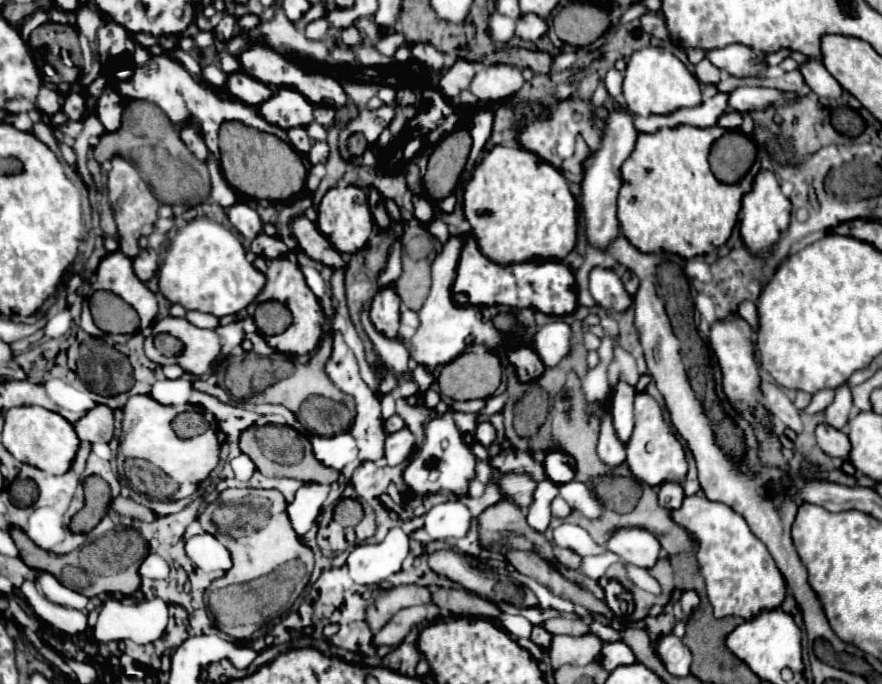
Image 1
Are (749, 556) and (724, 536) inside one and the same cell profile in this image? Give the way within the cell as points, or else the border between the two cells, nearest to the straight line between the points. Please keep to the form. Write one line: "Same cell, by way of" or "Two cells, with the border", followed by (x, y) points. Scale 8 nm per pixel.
Same cell, by way of (734, 563)

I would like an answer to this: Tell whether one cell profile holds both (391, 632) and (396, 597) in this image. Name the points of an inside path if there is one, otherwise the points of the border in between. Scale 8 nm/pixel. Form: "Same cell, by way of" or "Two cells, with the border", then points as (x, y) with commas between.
Two cells, with the border (374, 635), (403, 608), (420, 606), (432, 601)

